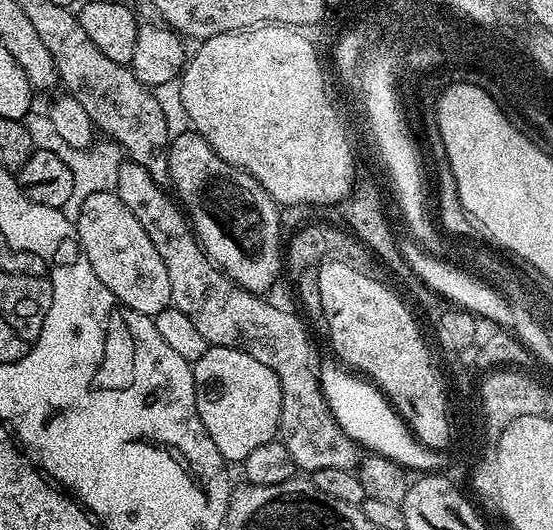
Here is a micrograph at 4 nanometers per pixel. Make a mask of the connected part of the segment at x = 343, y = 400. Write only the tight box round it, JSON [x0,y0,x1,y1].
[318,357,447,472]

